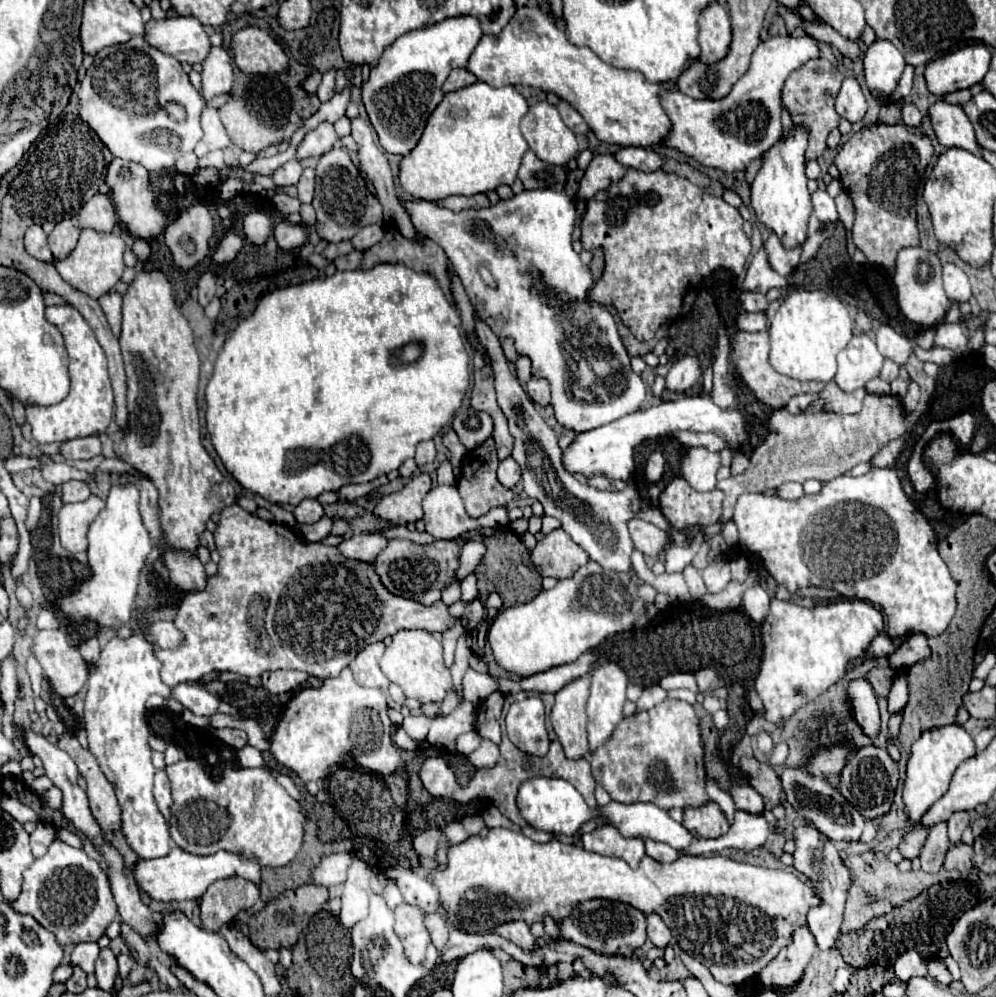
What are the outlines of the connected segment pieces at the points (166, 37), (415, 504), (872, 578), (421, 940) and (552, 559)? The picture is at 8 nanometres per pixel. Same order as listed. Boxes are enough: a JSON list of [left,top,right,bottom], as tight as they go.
[[146,16,212,64],[374,472,432,526],[736,468,956,638],[394,904,430,964],[530,528,588,578]]

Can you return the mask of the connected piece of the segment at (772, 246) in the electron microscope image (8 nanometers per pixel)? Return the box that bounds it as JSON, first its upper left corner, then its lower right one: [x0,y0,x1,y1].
[766,234,802,276]

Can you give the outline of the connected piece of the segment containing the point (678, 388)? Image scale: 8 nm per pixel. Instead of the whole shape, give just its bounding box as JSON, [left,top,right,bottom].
[666,356,700,392]

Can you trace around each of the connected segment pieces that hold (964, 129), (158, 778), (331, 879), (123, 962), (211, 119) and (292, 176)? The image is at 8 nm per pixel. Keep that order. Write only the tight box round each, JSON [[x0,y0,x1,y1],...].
[[928,100,980,154],[154,770,172,824],[314,854,342,886],[118,954,134,980],[196,106,230,156],[272,160,304,186]]

